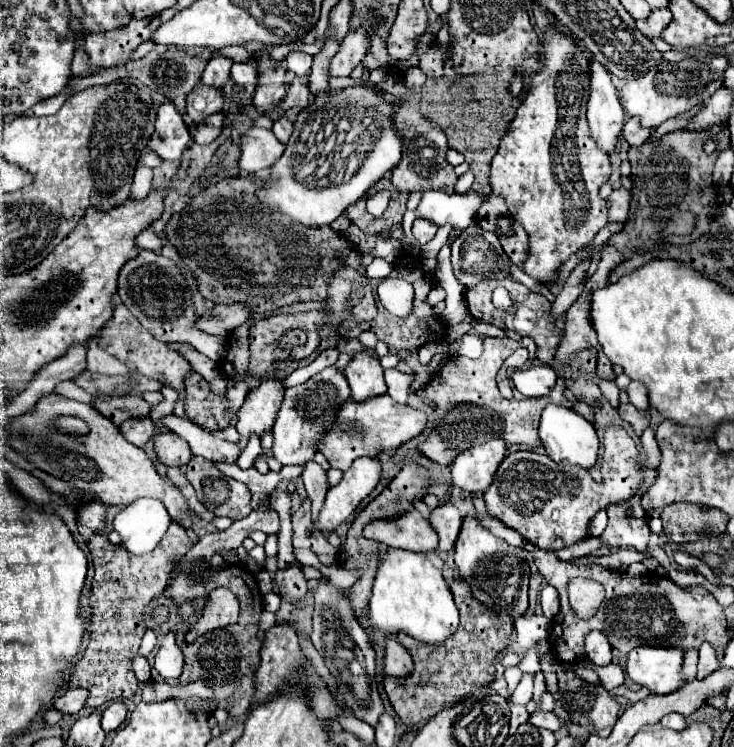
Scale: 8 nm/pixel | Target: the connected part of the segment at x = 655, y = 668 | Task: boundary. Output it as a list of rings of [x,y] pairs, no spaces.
[[[637,647],[627,659],[627,677],[651,693],[673,693],[687,683],[681,677],[685,653],[673,647]]]

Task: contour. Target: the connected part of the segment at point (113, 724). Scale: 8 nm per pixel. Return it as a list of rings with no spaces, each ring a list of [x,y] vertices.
[[[115,701],[103,711],[101,725],[105,731],[117,731],[125,721],[125,717],[127,717],[127,707],[123,705],[123,701]]]

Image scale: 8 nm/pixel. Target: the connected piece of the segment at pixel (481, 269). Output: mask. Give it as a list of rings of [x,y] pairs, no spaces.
[[[479,225],[467,227],[451,245],[455,277],[461,285],[471,287],[483,279],[509,277],[509,257],[499,239]]]

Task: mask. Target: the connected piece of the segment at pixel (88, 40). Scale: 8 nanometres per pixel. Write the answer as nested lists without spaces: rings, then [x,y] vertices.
[[[159,15],[141,21],[131,19],[131,23],[123,29],[93,33],[93,35],[85,35],[83,39],[77,39],[77,47],[83,47],[91,57],[91,67],[87,73],[129,61],[129,55],[143,41],[149,39],[155,27],[159,27]]]

